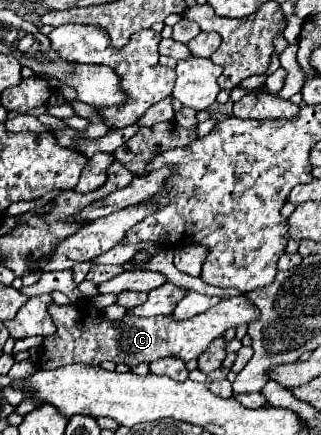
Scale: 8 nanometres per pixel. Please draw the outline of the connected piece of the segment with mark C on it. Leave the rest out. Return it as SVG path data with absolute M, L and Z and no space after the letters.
M234 296L220 300L214 308L180 322L174 322L168 316L154 316L154 318L124 316L118 322L110 322L104 316L104 310L94 308L90 302L76 302L70 306L52 304L50 316L57 331L54 336L44 338L44 346L38 358L38 368L44 370L74 362L98 366L104 360L112 360L116 364L124 362L132 368L140 362L150 364L164 356L176 356L184 362L196 360L212 344L212 340L220 338L228 328L252 324L256 318L260 318L260 312L256 310L256 306L252 306L252 302L248 302L246 296Z

